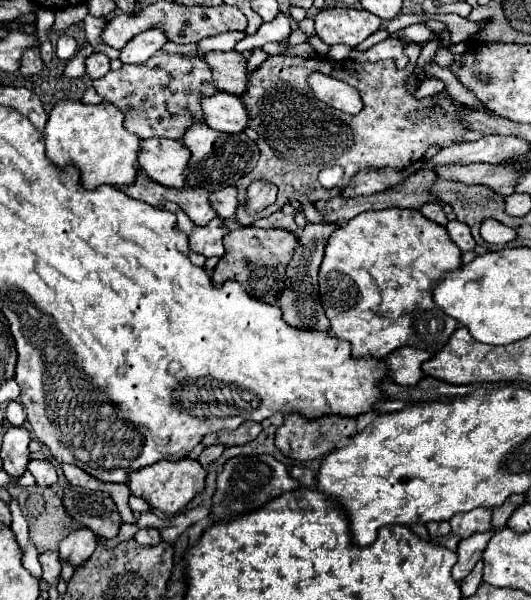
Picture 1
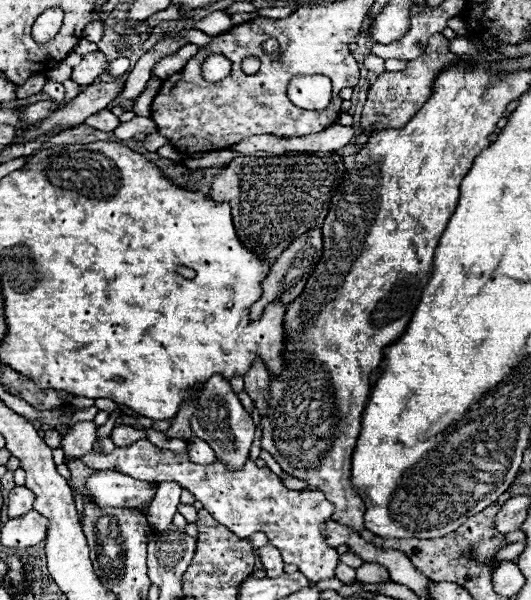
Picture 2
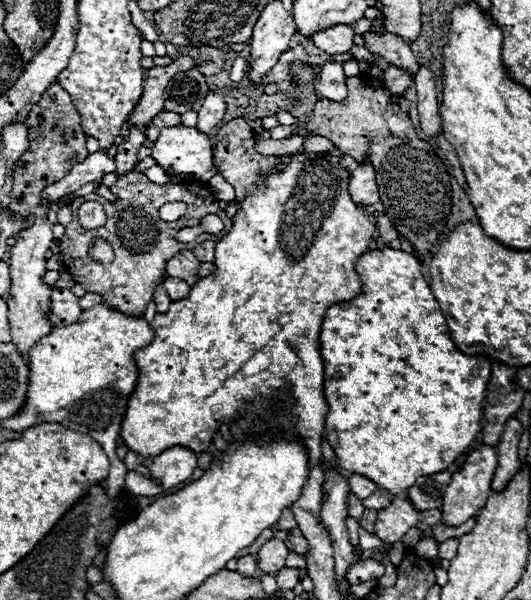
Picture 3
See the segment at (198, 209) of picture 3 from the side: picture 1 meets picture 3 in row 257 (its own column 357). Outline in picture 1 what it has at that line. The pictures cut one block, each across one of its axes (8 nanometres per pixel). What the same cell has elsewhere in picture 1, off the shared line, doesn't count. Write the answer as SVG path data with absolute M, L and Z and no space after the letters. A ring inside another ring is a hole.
M406 42L404 56L408 56L408 66L398 70L394 60L378 62L332 62L330 58L300 58L300 56L270 56L248 80L248 90L242 94L242 102L250 114L248 126L256 130L262 138L262 154L258 166L236 182L240 206L236 210L236 220L242 226L250 226L254 220L282 210L290 198L302 204L302 212L308 222L318 222L318 212L314 210L316 200L328 200L340 196L340 190L324 190L318 184L318 172L326 166L342 166L346 178L356 176L360 168L410 168L426 154L430 146L448 148L458 144L468 132L460 120L456 120L458 100L442 90L428 98L414 98L416 90L408 90L408 76L420 56L420 44ZM312 70L330 74L360 92L364 108L360 114L350 116L328 108L318 102L306 84L306 76ZM370 160L386 160L390 164L366 164ZM254 180L268 180L278 186L278 198L266 210L250 216L246 212L246 188Z

